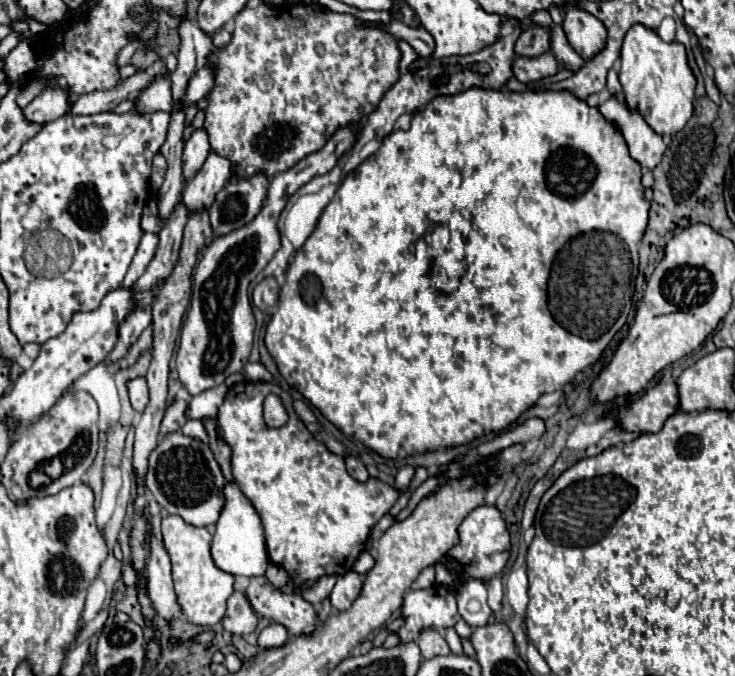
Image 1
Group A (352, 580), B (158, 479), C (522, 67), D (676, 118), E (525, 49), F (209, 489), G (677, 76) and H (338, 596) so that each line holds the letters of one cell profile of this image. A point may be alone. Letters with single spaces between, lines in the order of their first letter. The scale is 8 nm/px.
A H
B F
C
D G
E

